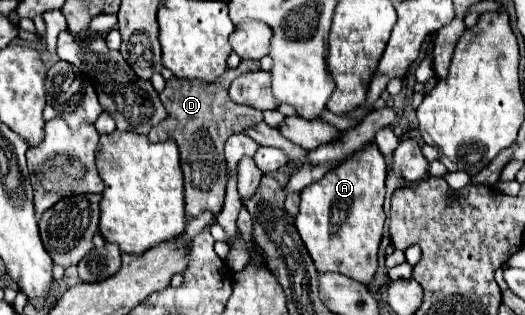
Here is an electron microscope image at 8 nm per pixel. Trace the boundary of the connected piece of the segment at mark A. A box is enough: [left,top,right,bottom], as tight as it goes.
[296,143,386,285]

